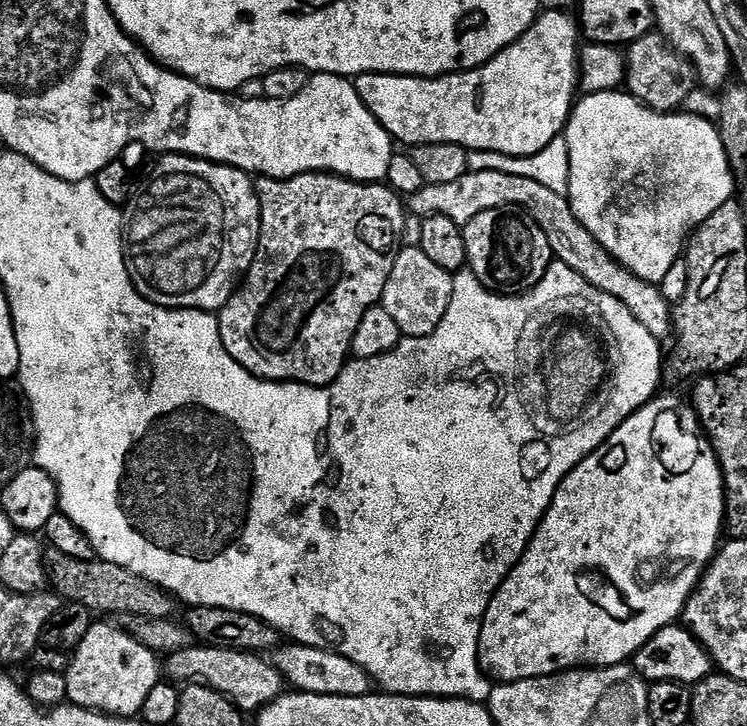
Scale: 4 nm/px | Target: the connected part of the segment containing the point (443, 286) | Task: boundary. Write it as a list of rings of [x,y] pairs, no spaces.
[[[419,246],[401,247],[395,257],[390,278],[386,282],[382,307],[386,310],[386,314],[394,317],[394,322],[398,322],[405,337],[434,334],[442,318],[446,318],[446,310],[450,306],[453,273],[442,270],[442,266],[436,265]]]

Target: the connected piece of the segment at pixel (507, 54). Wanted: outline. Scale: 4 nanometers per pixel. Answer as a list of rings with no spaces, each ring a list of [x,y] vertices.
[[[564,10],[541,11],[534,23],[510,47],[498,53],[488,64],[484,64],[480,68],[473,68],[471,72],[454,72],[450,76],[438,76],[435,78],[430,76],[391,76],[388,72],[371,72],[370,74],[362,74],[355,77],[354,83],[362,102],[370,110],[370,114],[374,114],[374,118],[384,127],[393,141],[400,143],[401,140],[402,143],[408,144],[407,146],[454,143],[466,148],[469,153],[497,152],[507,156],[533,156],[542,150],[546,150],[546,146],[550,146],[550,142],[554,142],[554,138],[562,135],[564,129],[568,127],[568,117],[572,115],[573,107],[578,99],[582,33],[579,23],[573,17],[571,20],[568,15],[569,13]]]

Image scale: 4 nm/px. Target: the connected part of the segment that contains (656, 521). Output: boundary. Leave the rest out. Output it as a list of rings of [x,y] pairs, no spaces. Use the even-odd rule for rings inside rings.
[[[657,395],[649,404],[626,418],[610,434],[610,438],[600,448],[586,457],[570,475],[565,478],[559,490],[554,494],[548,513],[542,518],[538,530],[532,535],[532,541],[522,558],[510,570],[502,586],[494,594],[486,610],[480,635],[480,666],[485,673],[491,674],[497,681],[525,680],[539,676],[554,676],[557,672],[569,670],[587,670],[589,668],[609,668],[615,664],[631,661],[644,643],[658,630],[677,623],[684,615],[688,599],[700,584],[700,577],[716,557],[721,547],[720,531],[726,528],[726,493],[724,474],[720,469],[720,460],[712,448],[707,435],[702,434],[702,425],[696,415],[696,409],[687,399],[679,400],[676,396]]]

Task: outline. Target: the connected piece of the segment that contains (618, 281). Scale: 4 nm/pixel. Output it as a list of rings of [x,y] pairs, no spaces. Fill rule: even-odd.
[[[469,170],[464,177],[457,178],[454,182],[445,182],[442,185],[425,183],[418,194],[407,197],[406,208],[417,218],[441,216],[450,218],[450,222],[461,226],[478,218],[478,214],[486,214],[486,210],[523,210],[530,214],[530,219],[546,234],[555,259],[570,266],[570,270],[582,274],[582,278],[586,278],[590,286],[618,298],[618,302],[622,302],[622,306],[626,306],[626,310],[630,310],[630,314],[634,314],[634,318],[638,318],[638,322],[642,322],[642,326],[646,326],[646,330],[650,330],[656,340],[667,342],[673,339],[674,308],[660,293],[660,286],[638,278],[630,270],[626,270],[626,266],[619,264],[600,245],[598,238],[594,238],[594,234],[590,234],[590,230],[586,230],[586,226],[578,222],[565,193],[550,190],[550,186],[534,182],[534,178],[522,178],[522,174],[506,174],[502,170]]]

